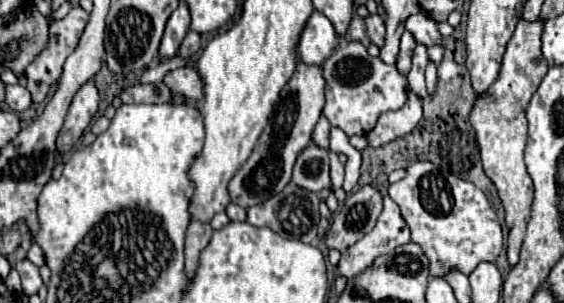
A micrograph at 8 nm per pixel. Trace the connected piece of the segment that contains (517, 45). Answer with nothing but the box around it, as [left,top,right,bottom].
[470,19,548,265]

